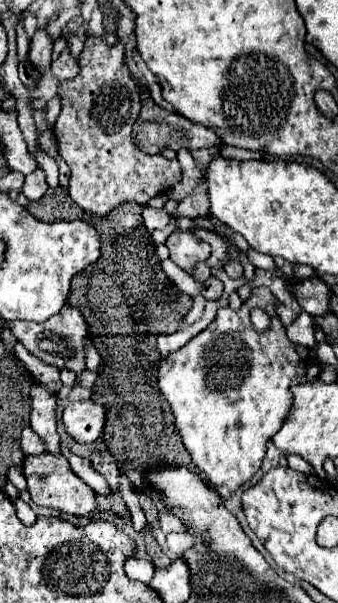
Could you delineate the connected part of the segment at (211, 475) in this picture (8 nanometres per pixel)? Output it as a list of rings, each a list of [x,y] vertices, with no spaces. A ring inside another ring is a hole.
[[[258,287],[244,303],[244,315],[240,311],[238,313],[232,311],[230,307],[220,307],[216,319],[202,333],[198,333],[182,349],[160,359],[158,387],[172,407],[182,441],[192,457],[192,463],[208,477],[212,485],[216,485],[216,491],[222,497],[230,497],[240,485],[250,481],[252,475],[260,469],[262,457],[266,453],[266,443],[282,427],[284,415],[288,415],[292,407],[294,395],[290,387],[296,381],[308,383],[318,379],[322,369],[312,349],[302,345],[298,347],[288,339],[286,327],[282,325],[276,313],[276,305],[278,301],[272,295],[272,291],[266,287]],[[254,307],[272,309],[272,327],[266,333],[256,333],[252,329],[250,311]]]

